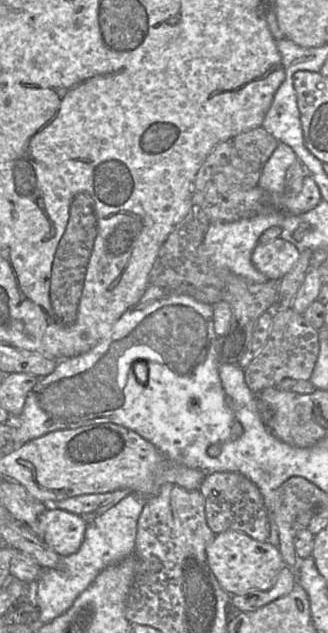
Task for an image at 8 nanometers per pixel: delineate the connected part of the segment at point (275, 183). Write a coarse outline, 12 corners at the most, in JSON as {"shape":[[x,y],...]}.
{"shape":[[279,143],[261,170],[258,186],[286,192],[287,169],[298,158]]}

